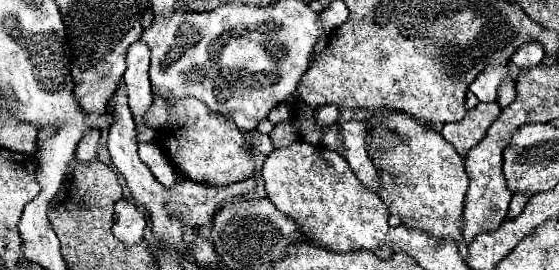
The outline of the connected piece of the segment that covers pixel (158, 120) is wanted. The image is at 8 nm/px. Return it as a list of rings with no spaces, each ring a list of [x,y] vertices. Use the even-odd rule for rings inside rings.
[[[160,96],[154,97],[154,102],[149,107],[149,111],[143,115],[145,123],[153,129],[161,129],[161,127],[167,127],[167,121],[169,121],[169,113],[167,113],[167,107],[164,100]]]

